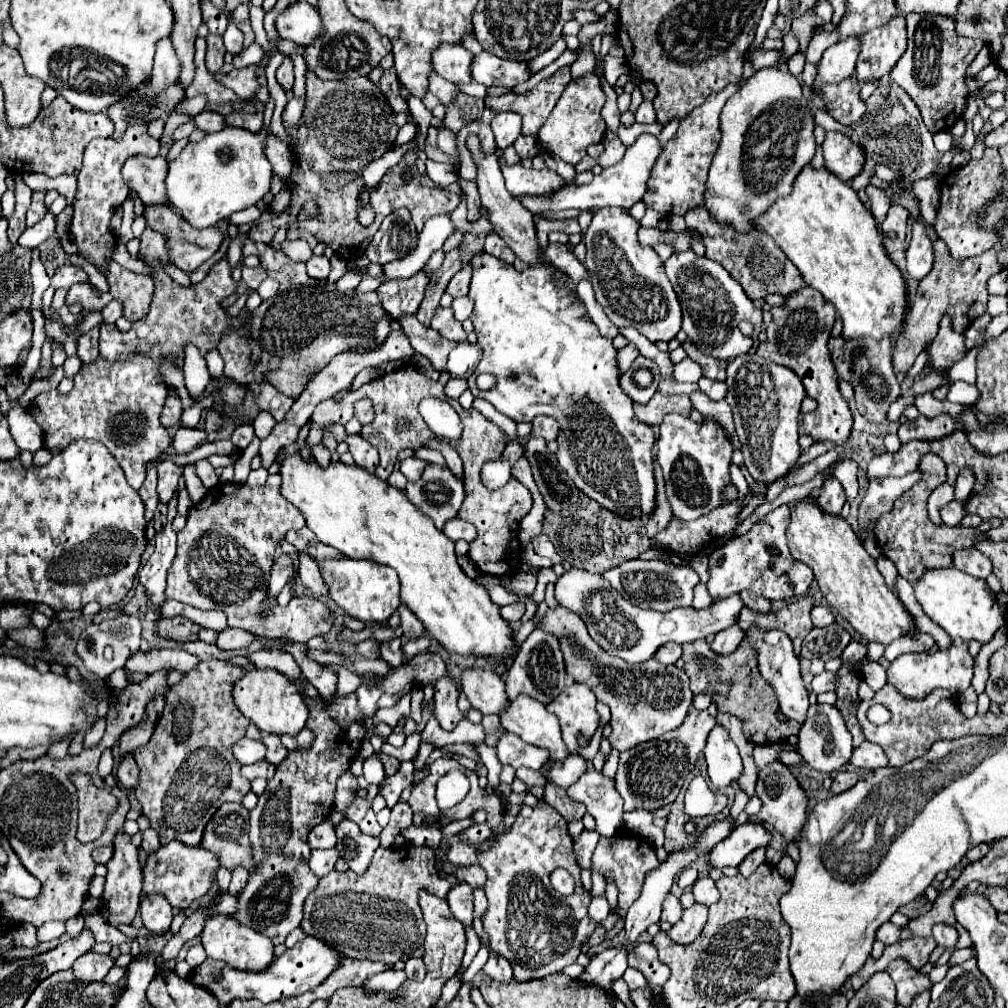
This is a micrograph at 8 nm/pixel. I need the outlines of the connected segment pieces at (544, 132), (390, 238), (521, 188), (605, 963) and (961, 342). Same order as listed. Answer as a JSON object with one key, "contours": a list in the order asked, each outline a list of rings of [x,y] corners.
{"contours":[[[[585,74],[579,82],[571,82],[557,100],[545,124],[539,128],[539,146],[575,166],[587,154],[587,146],[601,142],[605,136],[607,126],[601,118],[605,100],[605,92],[601,90],[601,82],[595,74]]],[[[401,208],[383,220],[365,254],[371,262],[389,264],[393,260],[405,258],[409,250],[415,250],[415,242],[417,232],[411,222],[411,214],[409,210]]],[[[503,150],[495,152],[501,164],[501,172],[507,184],[507,190],[513,196],[521,196],[521,194],[545,194],[551,190],[557,190],[565,184],[565,180],[555,174],[549,168],[543,170],[535,170],[535,168],[523,168],[521,164],[513,164],[513,166],[505,166],[503,160]]],[[[629,944],[619,948],[607,948],[599,954],[593,954],[591,964],[585,968],[581,980],[587,984],[595,984],[603,990],[609,990],[611,982],[621,978],[627,970],[627,948]]],[[[945,314],[939,322],[937,336],[927,344],[927,368],[929,372],[941,372],[943,376],[949,376],[949,368],[965,358],[965,338],[963,334],[957,334],[951,326],[949,314]]]]}

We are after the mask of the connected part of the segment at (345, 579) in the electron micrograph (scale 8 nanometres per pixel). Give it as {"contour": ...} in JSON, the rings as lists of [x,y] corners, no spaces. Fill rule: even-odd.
{"contour":[[[329,560],[323,562],[321,574],[329,586],[331,600],[341,606],[349,616],[371,624],[371,622],[387,622],[389,616],[399,608],[399,578],[397,572],[389,566],[375,564],[371,560]]]}

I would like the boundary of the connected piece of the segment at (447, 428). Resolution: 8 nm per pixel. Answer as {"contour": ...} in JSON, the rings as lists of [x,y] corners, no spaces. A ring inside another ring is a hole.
{"contour":[[[425,398],[419,404],[419,412],[435,436],[451,440],[451,442],[459,442],[463,424],[459,414],[453,410],[449,402],[439,398]]]}

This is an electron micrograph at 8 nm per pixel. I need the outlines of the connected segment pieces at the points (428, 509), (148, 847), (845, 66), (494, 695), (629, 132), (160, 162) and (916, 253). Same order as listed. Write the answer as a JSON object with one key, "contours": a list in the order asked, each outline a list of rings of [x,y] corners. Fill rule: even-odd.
{"contours":[[[[427,462],[423,476],[417,482],[407,482],[407,498],[427,514],[437,528],[457,516],[463,502],[463,482],[449,470],[447,464]]],[[[153,828],[143,830],[143,842],[141,842],[141,848],[143,848],[147,854],[151,854],[151,852],[155,852],[159,846],[161,846],[161,844],[159,844],[159,836],[155,834],[155,830],[153,830]]],[[[847,38],[843,42],[829,46],[819,62],[819,74],[815,78],[811,92],[821,96],[821,88],[825,84],[839,84],[845,78],[853,76],[857,54],[859,54],[859,38]]],[[[489,666],[485,668],[467,668],[463,672],[463,694],[481,714],[501,714],[507,710],[509,698],[503,686],[501,676],[497,676]]],[[[658,121],[651,124],[634,123],[629,127],[625,127],[623,124],[621,124],[617,135],[626,146],[630,146],[634,144],[636,139],[646,130],[655,130],[655,136],[657,136],[660,134],[662,128],[663,125],[661,125]]],[[[133,156],[123,166],[123,178],[129,188],[147,202],[163,202],[167,206],[167,160],[163,156]]],[[[913,222],[913,238],[907,248],[907,272],[915,280],[923,280],[933,268],[933,244],[921,222]]]]}

